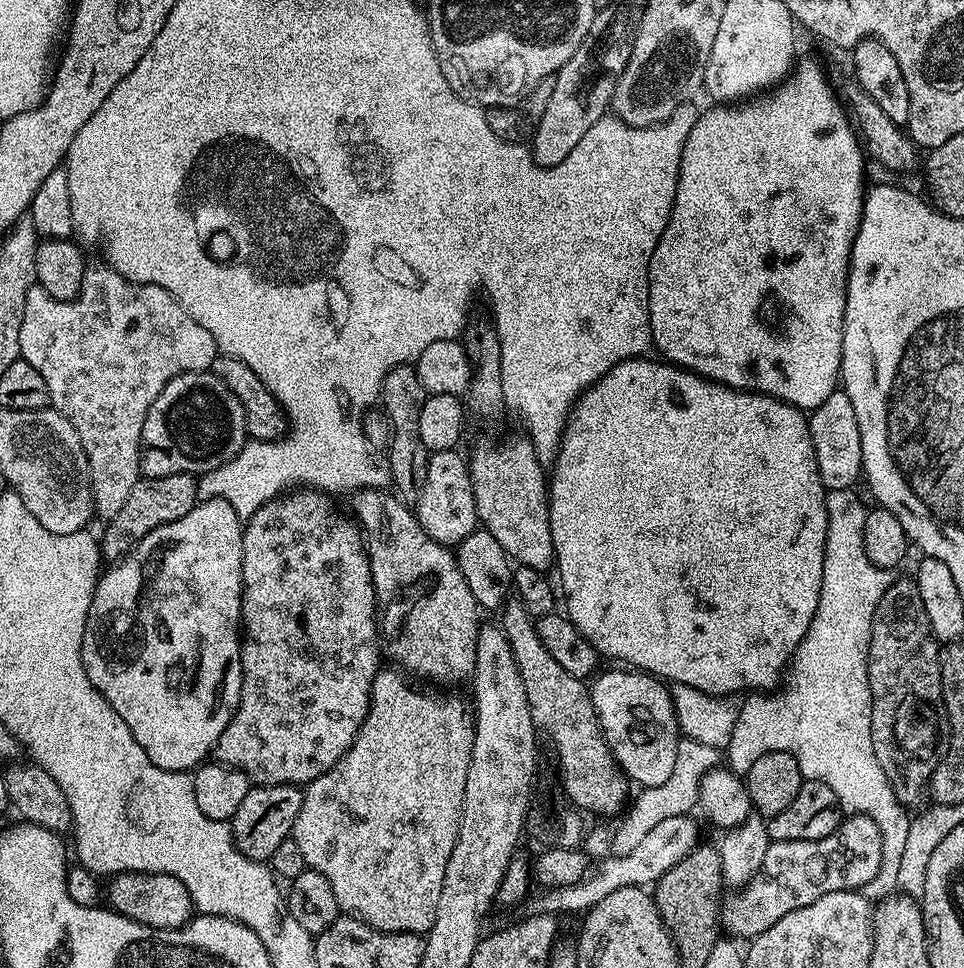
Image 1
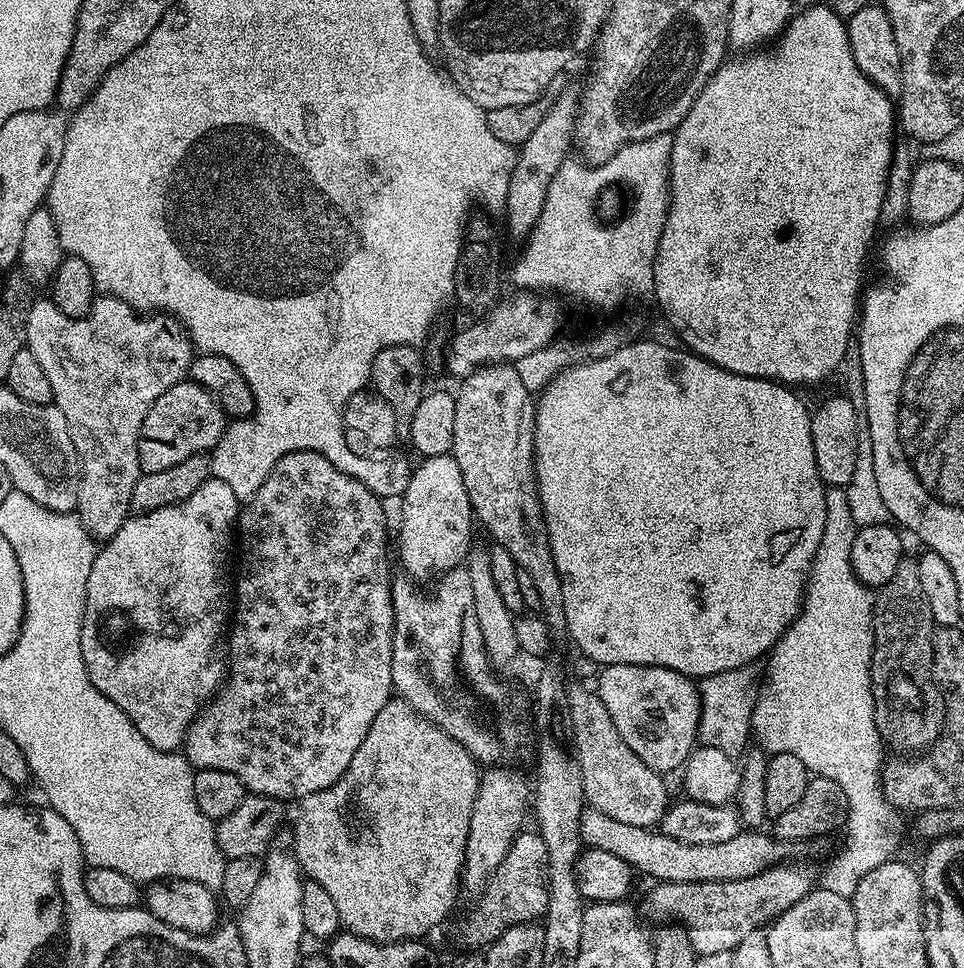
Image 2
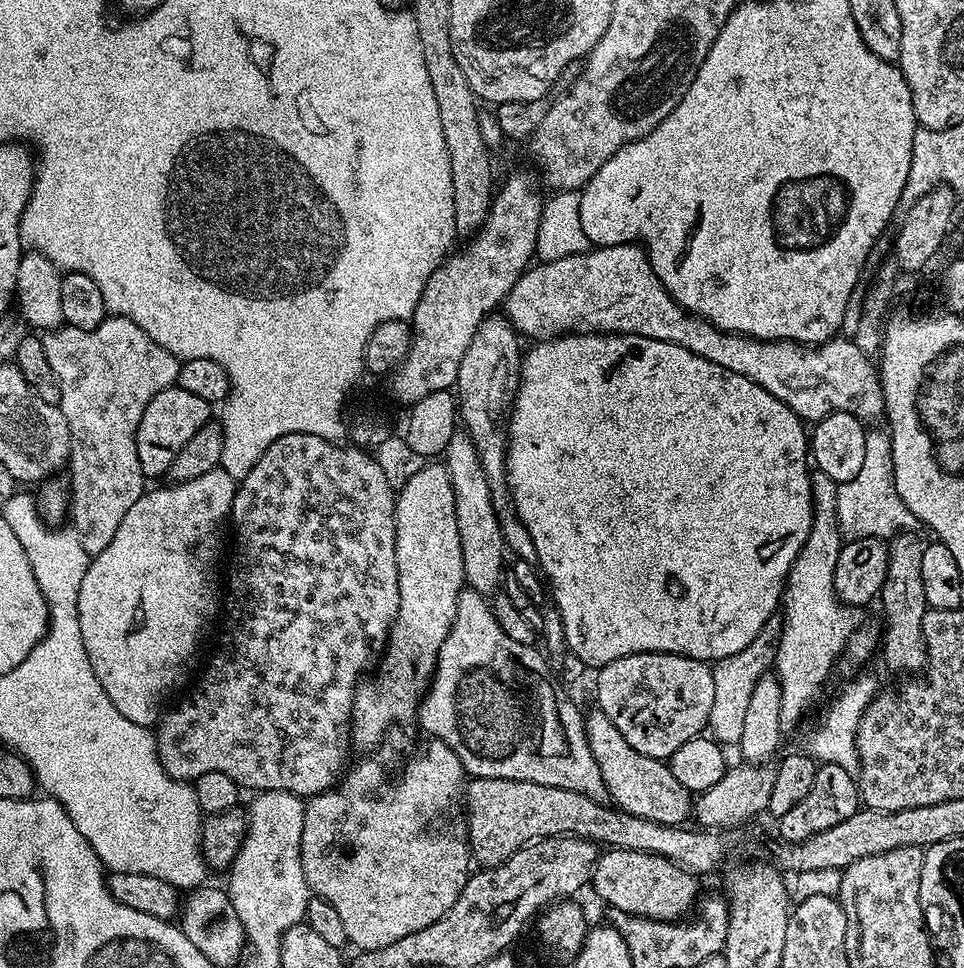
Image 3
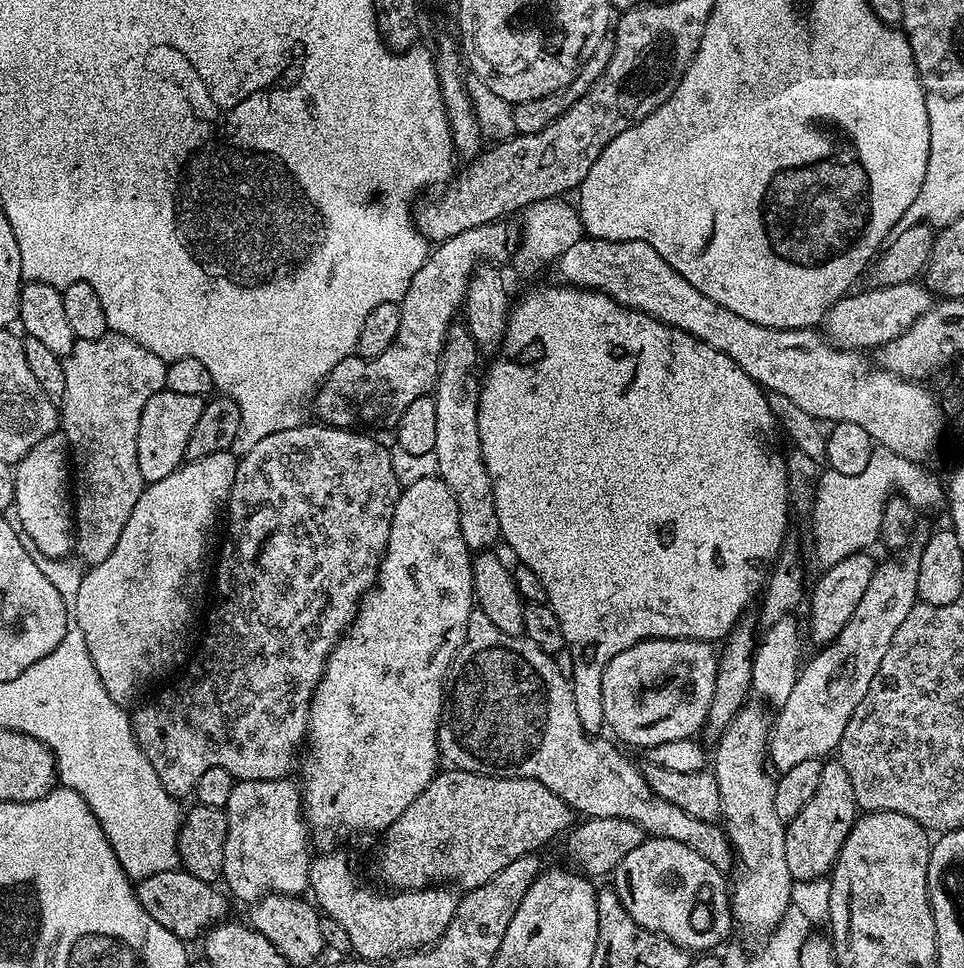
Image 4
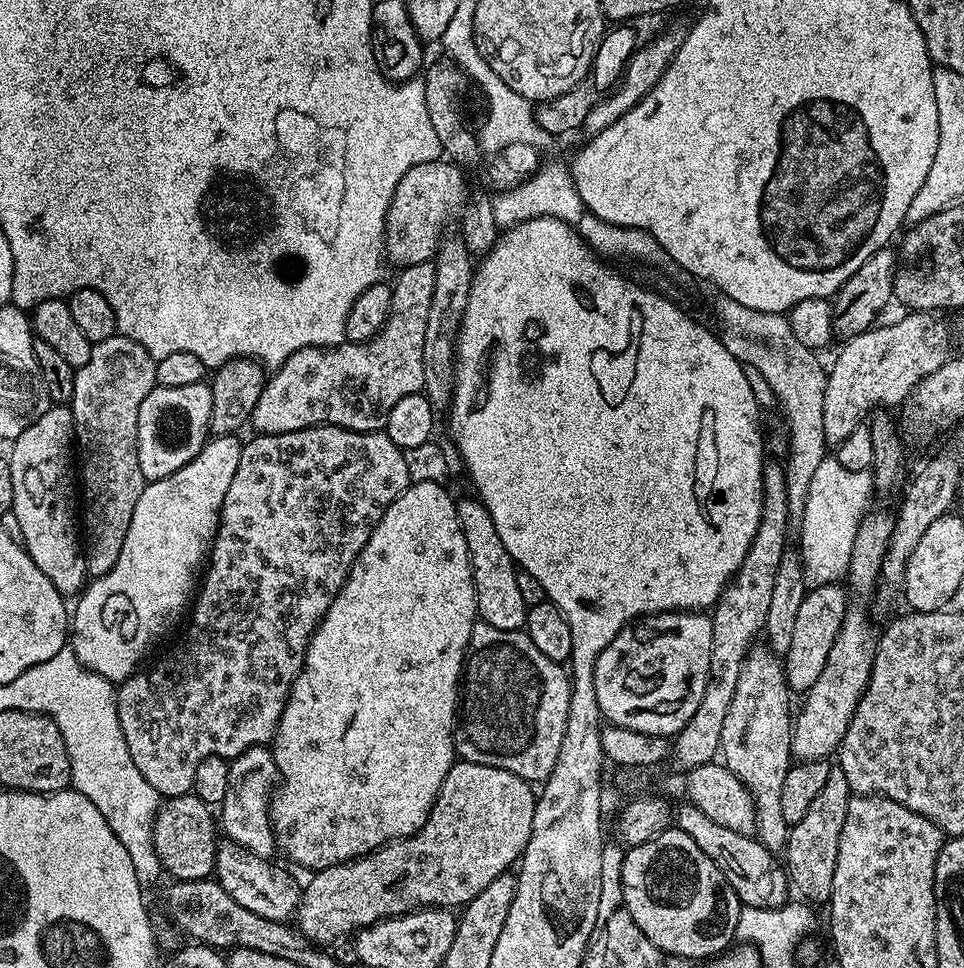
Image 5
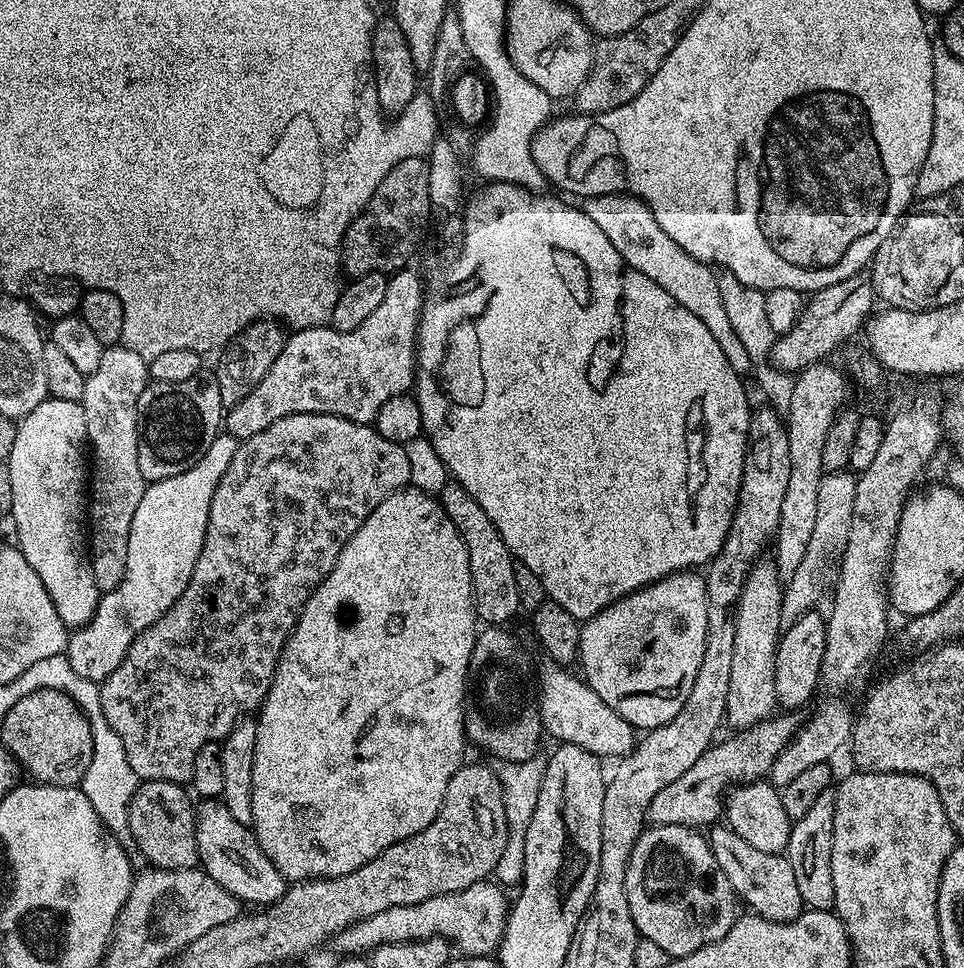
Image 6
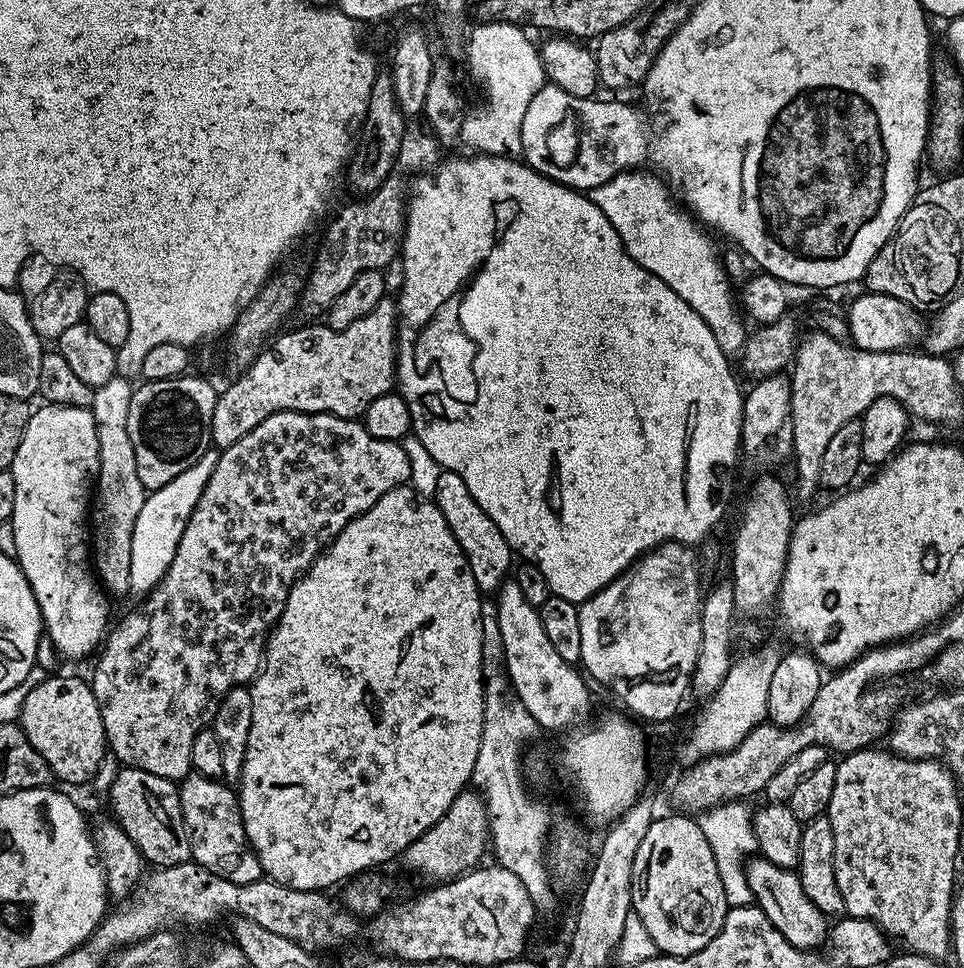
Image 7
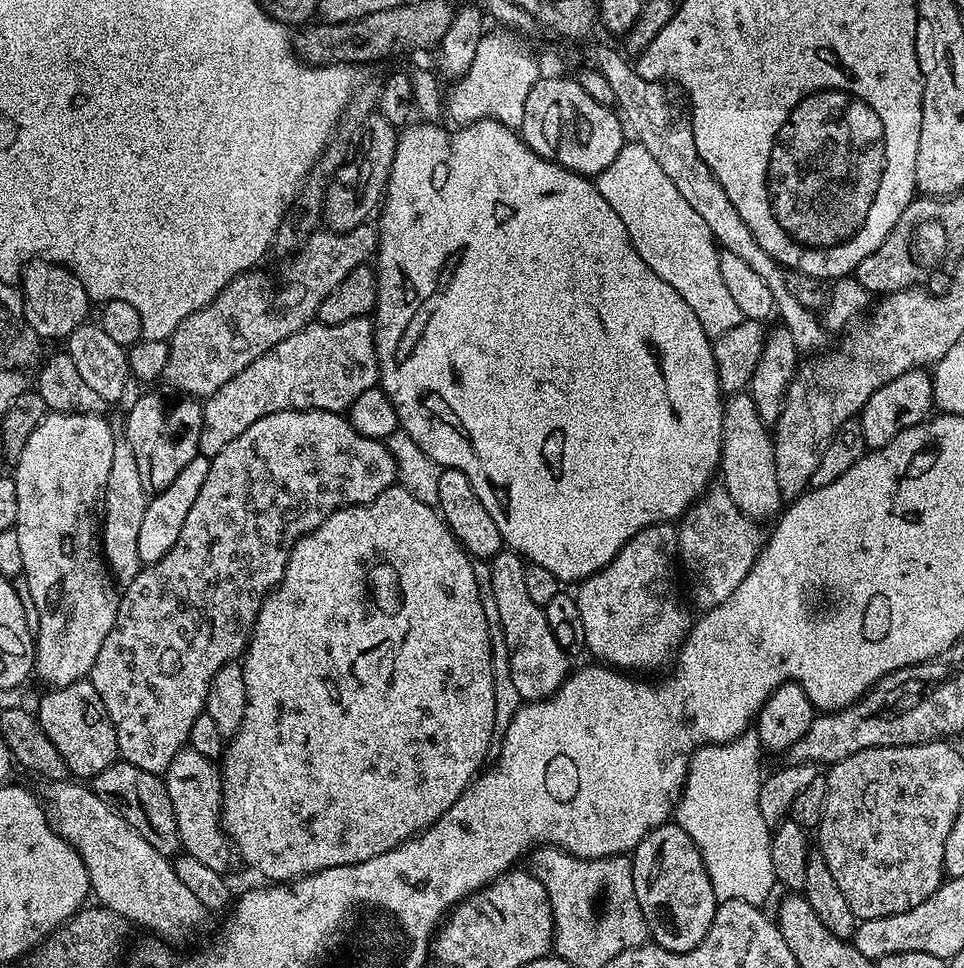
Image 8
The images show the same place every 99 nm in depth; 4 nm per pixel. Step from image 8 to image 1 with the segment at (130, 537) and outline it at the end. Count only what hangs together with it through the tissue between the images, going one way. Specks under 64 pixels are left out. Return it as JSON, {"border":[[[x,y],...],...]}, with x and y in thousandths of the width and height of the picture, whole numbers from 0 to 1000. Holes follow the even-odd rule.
{"border":[[[108,271],[98,277],[88,276],[85,300],[75,310],[57,310],[48,304],[48,300],[33,296],[31,304],[27,304],[23,341],[19,341],[22,369],[31,374],[39,386],[44,386],[48,403],[52,403],[53,420],[75,437],[85,457],[85,465],[89,465],[95,495],[95,524],[99,532],[107,535],[115,535],[122,531],[122,527],[127,527],[135,506],[139,506],[141,497],[146,495],[147,436],[151,436],[151,428],[156,419],[160,419],[160,411],[168,407],[168,403],[182,388],[217,383],[226,367],[218,341],[205,337],[199,325],[178,305],[168,300],[168,295],[140,293],[127,283],[122,283],[127,293],[102,289],[118,287],[118,282],[120,280]],[[77,313],[83,316],[83,324],[89,324],[89,318],[93,318],[95,326],[102,324],[106,329],[106,333],[93,333],[93,345],[79,345],[81,337],[77,337]],[[102,339],[106,339],[110,345],[98,345]]]}

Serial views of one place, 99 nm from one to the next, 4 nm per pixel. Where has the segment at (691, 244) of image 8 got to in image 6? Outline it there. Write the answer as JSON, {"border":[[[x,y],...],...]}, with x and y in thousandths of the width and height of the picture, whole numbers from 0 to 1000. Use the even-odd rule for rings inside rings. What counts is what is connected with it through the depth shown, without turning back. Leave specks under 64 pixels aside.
{"border":[[[640,200],[638,202],[608,202],[605,204],[604,214],[606,219],[618,230],[624,242],[633,246],[637,258],[645,262],[645,267],[662,283],[670,283],[674,291],[683,291],[691,304],[697,305],[702,312],[707,312],[720,329],[725,329],[732,341],[737,341],[737,346],[745,353],[745,358],[749,361],[749,366],[753,366],[753,374],[762,382],[769,390],[775,389],[781,383],[782,373],[778,366],[774,366],[774,357],[766,350],[766,345],[761,345],[761,337],[757,337],[757,329],[753,324],[753,319],[749,316],[749,304],[745,304],[745,291],[743,281],[733,273],[726,273],[712,258],[707,258],[683,233],[683,225],[672,216],[672,212],[667,207],[652,202],[650,200]]]}

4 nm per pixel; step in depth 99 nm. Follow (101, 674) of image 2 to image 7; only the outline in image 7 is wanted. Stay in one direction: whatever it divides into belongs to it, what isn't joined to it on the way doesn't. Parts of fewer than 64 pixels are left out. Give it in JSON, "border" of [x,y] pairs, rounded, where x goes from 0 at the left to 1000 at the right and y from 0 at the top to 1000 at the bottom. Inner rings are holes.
{"border":[[[217,465],[201,477],[201,481],[189,486],[185,494],[172,498],[164,506],[154,508],[149,513],[149,522],[143,531],[143,539],[139,539],[139,557],[137,565],[137,584],[135,585],[134,613],[141,618],[157,612],[160,605],[176,589],[176,581],[180,581],[180,572],[185,568],[185,560],[189,560],[189,548],[193,548],[193,539],[197,539],[197,531],[201,531],[201,523],[205,523],[205,514],[210,514],[210,506],[214,506],[214,498],[218,498],[218,490],[222,490],[225,468]]]}

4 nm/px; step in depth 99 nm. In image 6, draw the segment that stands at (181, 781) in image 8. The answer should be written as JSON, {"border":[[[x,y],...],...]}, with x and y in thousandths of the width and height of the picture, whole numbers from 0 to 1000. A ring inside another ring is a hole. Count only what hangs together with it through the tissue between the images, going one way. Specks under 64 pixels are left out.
{"border":[[[209,825],[203,835],[203,869],[207,883],[206,896],[226,911],[239,924],[243,924],[254,935],[281,936],[295,926],[297,910],[286,898],[284,890],[268,874],[258,852],[247,849],[239,837],[234,837],[231,825]]]}

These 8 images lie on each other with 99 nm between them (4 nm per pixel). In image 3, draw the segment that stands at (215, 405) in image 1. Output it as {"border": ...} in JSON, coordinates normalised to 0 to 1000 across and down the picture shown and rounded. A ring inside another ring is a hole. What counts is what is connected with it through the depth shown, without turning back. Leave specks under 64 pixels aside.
{"border":[[[182,399],[168,403],[158,412],[156,419],[151,419],[151,428],[147,428],[147,436],[143,436],[143,448],[141,449],[143,477],[147,481],[150,493],[169,493],[173,489],[176,477],[180,477],[180,472],[185,470],[185,465],[189,465],[189,461],[193,461],[193,457],[197,457],[197,452],[205,448],[209,440],[217,437],[216,426],[218,426],[218,419],[214,414]]]}

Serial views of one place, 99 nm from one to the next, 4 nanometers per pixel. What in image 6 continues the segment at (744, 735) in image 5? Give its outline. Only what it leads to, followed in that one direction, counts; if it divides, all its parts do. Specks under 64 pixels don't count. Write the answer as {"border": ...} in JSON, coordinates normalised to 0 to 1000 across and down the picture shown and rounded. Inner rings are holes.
{"border":[[[800,577],[780,584],[763,627],[761,677],[757,687],[757,717],[753,721],[753,748],[759,754],[771,754],[798,743],[806,735],[803,713],[803,684],[809,661],[807,647],[811,629],[811,596]]]}

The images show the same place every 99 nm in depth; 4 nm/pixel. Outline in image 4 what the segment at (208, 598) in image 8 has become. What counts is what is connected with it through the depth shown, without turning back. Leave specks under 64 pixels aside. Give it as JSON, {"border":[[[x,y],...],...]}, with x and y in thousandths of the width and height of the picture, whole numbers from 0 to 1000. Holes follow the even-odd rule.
{"border":[[[316,436],[308,442],[288,444],[288,448],[272,452],[268,461],[263,461],[263,465],[248,472],[243,502],[239,502],[234,522],[237,555],[232,558],[228,580],[225,583],[223,580],[222,583],[224,625],[216,636],[216,658],[212,661],[212,674],[216,679],[212,682],[212,690],[201,691],[196,702],[185,704],[179,711],[172,712],[167,719],[160,720],[155,727],[147,728],[135,740],[137,757],[147,779],[151,779],[156,791],[160,791],[160,800],[164,800],[164,808],[168,808],[168,812],[172,812],[178,822],[198,823],[205,812],[206,802],[218,795],[218,791],[230,791],[230,795],[239,795],[239,800],[246,806],[293,806],[302,799],[299,796],[302,795],[303,788],[306,785],[308,788],[309,778],[320,759],[320,730],[324,718],[334,700],[345,667],[364,647],[379,612],[383,612],[394,592],[394,577],[402,563],[409,527],[417,507],[409,490],[406,466],[401,462],[398,464],[386,450],[389,449],[379,448],[373,444],[341,442],[339,438]]]}

